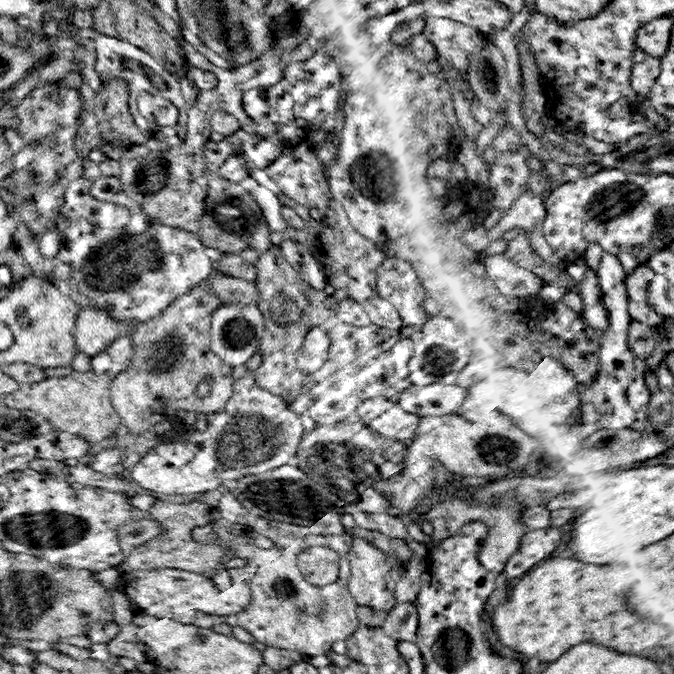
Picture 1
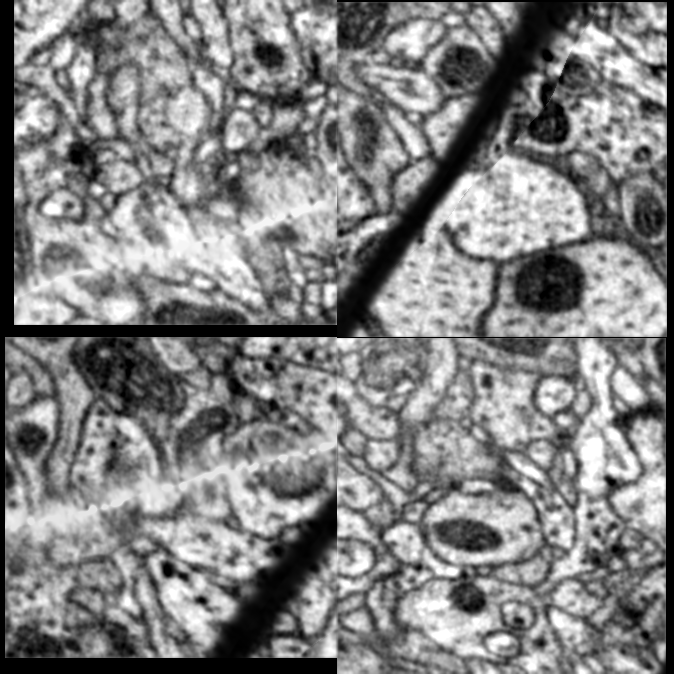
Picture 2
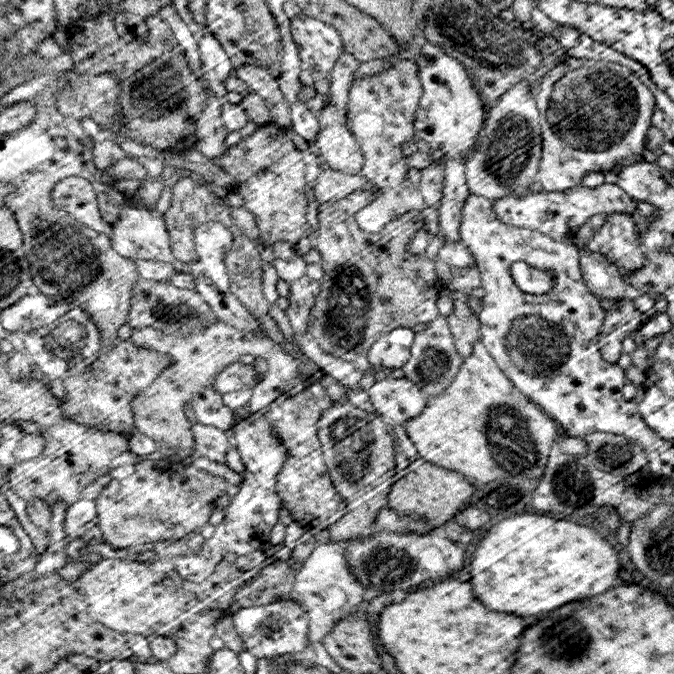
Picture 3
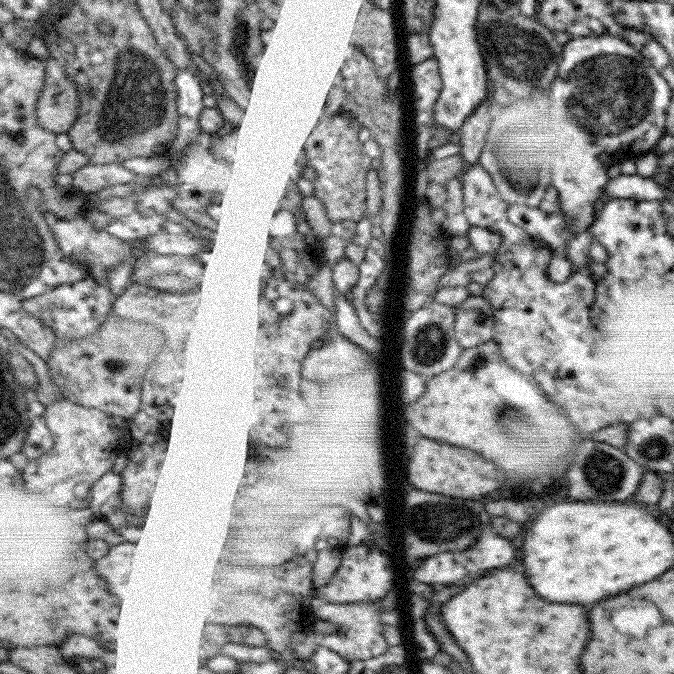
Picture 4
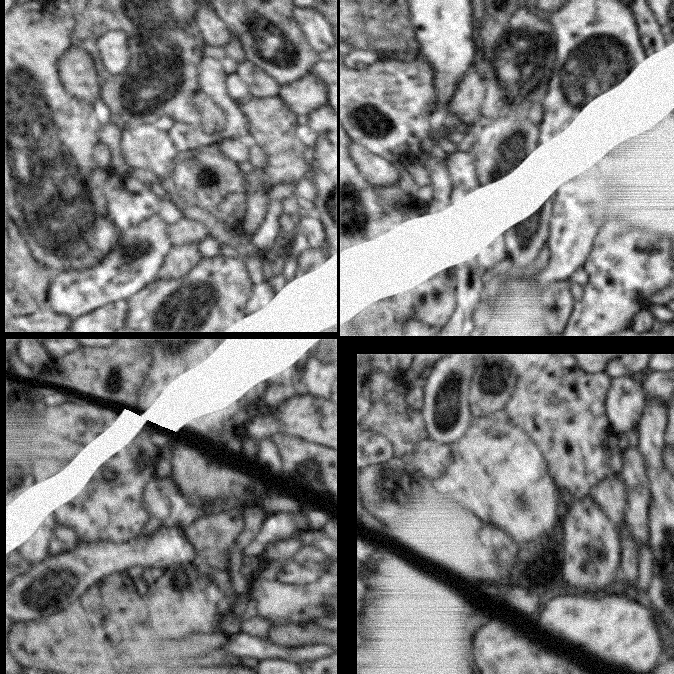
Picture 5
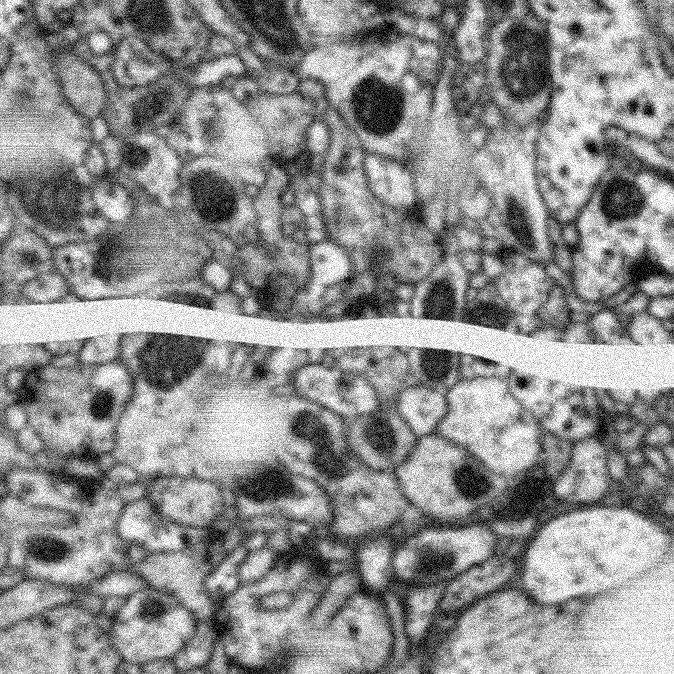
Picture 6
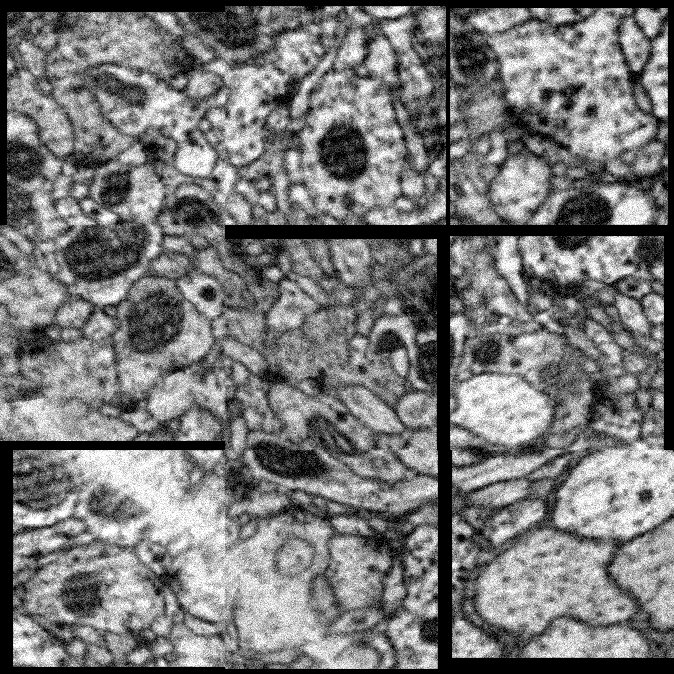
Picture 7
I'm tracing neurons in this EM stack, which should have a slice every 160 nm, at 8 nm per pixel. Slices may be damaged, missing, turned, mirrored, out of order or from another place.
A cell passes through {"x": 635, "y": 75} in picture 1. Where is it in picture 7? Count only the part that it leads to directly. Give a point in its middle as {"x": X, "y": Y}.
{"x": 636, "y": 47}

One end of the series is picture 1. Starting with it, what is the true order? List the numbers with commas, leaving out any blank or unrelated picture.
1, 7, 6, 5, 4, 3, 2

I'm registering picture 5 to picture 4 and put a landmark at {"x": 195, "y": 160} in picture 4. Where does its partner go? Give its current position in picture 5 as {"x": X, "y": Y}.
{"x": 213, "y": 123}

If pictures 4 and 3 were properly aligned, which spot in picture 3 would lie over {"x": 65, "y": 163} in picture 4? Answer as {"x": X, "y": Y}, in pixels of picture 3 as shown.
{"x": 102, "y": 158}

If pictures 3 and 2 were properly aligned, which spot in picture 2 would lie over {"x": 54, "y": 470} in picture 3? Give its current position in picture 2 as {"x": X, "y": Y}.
{"x": 393, "y": 486}

